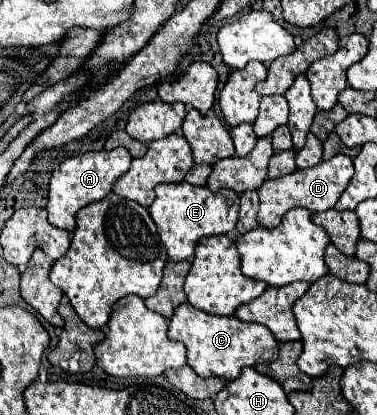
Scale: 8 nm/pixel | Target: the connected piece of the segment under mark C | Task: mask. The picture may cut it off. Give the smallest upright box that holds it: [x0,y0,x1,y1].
[169,304,279,380]

